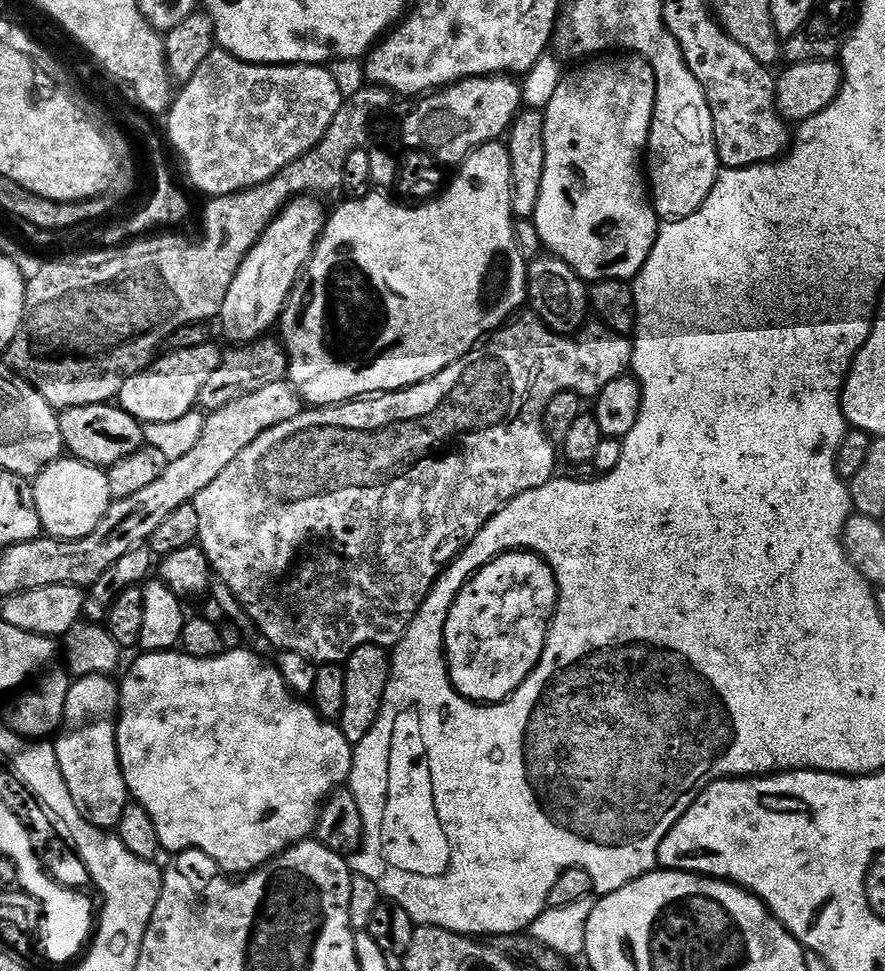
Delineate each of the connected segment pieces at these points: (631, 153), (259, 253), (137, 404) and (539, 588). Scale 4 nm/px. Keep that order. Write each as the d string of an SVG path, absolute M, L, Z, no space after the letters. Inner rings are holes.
M635 54L592 58L573 68L576 69L569 76L568 73L561 75L554 98L550 98L548 107L543 109L546 170L542 174L542 194L534 217L540 243L551 255L565 260L585 282L631 281L640 275L650 258L661 225L652 208L644 169L656 105L654 70Z
M311 195L289 200L287 206L272 219L262 238L258 238L250 254L244 256L242 266L238 266L238 274L234 274L234 282L230 282L226 302L222 302L218 317L218 325L225 338L232 340L228 342L236 346L250 344L277 327L293 286L324 233L326 208L324 212L320 204L323 203Z
M209 342L194 346L194 350L172 350L169 356L161 355L153 359L143 372L134 373L122 386L118 397L119 407L143 425L174 422L174 418L182 418L182 414L193 411L198 405L198 393L202 386L206 386L210 374L214 374L220 365L222 352L214 345Z
M506 552L478 569L456 596L446 618L444 654L448 662L448 676L456 691L477 704L499 704L514 695L542 658L544 639L552 627L559 597L552 568L535 552Z

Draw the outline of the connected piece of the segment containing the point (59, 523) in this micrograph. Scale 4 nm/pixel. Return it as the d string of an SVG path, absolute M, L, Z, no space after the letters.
M61 458L46 466L32 480L40 527L53 540L77 540L94 534L113 502L105 469L84 460Z

